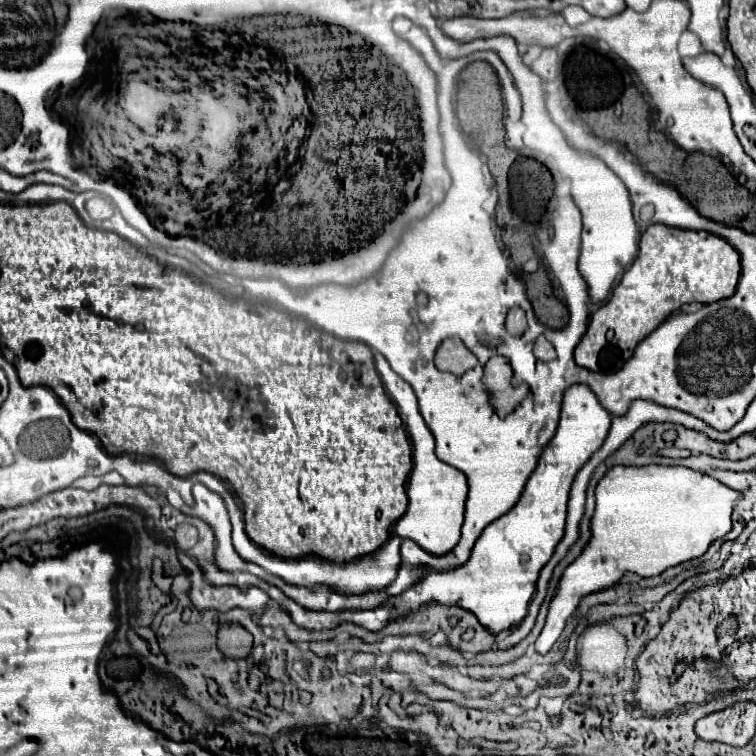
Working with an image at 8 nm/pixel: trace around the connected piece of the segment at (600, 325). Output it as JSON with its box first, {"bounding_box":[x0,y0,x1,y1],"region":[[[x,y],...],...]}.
{"bounding_box":[574,223,740,371],"region":[[[662,223],[650,225],[640,237],[640,251],[632,267],[614,287],[612,297],[592,313],[588,331],[574,351],[576,363],[590,371],[616,371],[632,357],[634,347],[684,303],[728,299],[736,291],[740,269],[738,251],[720,235]]]}

